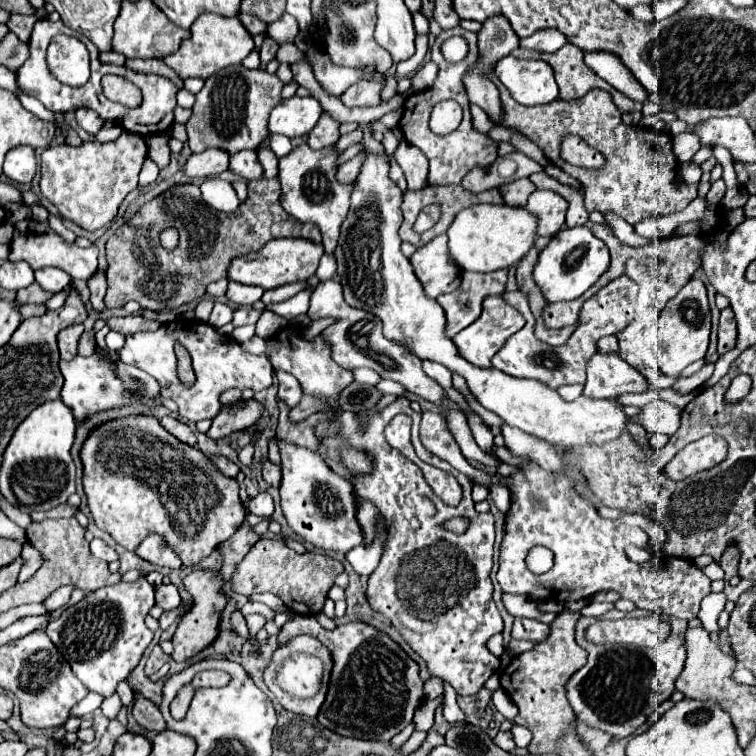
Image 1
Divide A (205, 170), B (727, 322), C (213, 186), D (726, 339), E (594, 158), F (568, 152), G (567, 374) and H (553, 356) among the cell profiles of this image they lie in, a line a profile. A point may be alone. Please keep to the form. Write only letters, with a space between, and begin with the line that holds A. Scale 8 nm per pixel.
A
B D
C
E F
G H

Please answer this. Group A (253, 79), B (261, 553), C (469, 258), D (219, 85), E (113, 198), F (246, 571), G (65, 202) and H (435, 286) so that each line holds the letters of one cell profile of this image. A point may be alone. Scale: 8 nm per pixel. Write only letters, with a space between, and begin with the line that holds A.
A D
B F
C
E G
H

